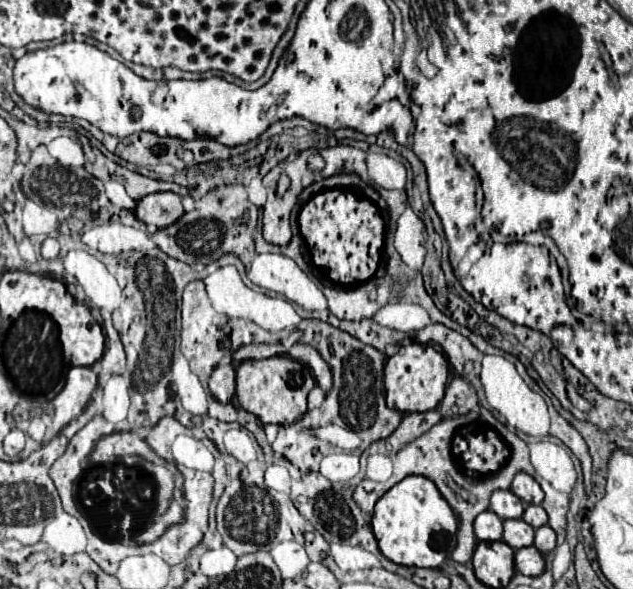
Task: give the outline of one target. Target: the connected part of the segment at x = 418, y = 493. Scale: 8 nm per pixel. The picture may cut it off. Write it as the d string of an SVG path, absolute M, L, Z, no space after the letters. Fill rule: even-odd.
M410 475L386 491L372 515L372 531L380 553L404 567L442 567L456 547L456 529L458 521L450 505L438 493L436 485L422 475Z

